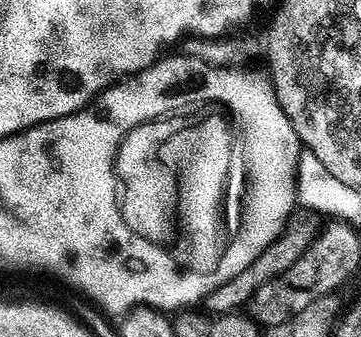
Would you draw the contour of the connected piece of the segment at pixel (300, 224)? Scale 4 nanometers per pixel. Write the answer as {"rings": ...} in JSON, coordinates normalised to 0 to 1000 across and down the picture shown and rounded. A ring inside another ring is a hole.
{"rings":[[[820,620],[795,650],[795,662],[784,668],[776,694],[745,724],[745,736],[734,736],[734,748],[723,748],[723,760],[712,760],[712,772],[701,772],[701,783],[690,783],[690,795],[679,795],[679,807],[657,807],[657,819],[645,819],[645,831],[623,831],[609,849],[590,855],[590,866],[568,875],[557,899],[560,917],[584,938],[670,923],[729,843],[745,843],[745,831],[778,819],[778,807],[812,795],[812,783],[823,783],[823,772],[834,772],[834,760],[845,760],[845,736],[856,736],[856,724],[867,724],[886,680],[886,638],[861,623]]]}

